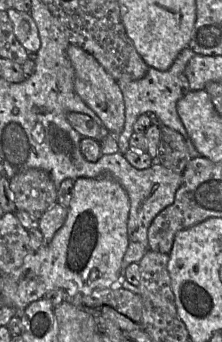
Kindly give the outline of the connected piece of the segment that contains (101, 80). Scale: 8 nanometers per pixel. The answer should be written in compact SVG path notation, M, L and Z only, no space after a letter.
M70 44L67 48L68 58L74 68L74 88L84 103L99 117L110 132L118 136L125 123L125 105L123 95L114 78L88 52L77 45Z

